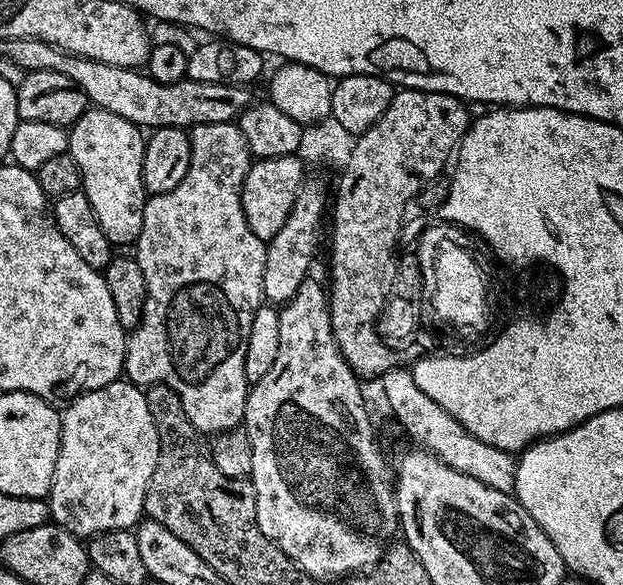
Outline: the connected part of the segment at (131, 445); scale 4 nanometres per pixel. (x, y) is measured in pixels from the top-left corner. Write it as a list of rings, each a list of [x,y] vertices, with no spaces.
[[[119,379],[73,398],[61,410],[60,416],[62,438],[54,482],[48,494],[53,524],[64,527],[80,539],[89,539],[113,529],[133,530],[143,520],[148,483],[160,455],[160,439],[145,392],[130,380]]]

